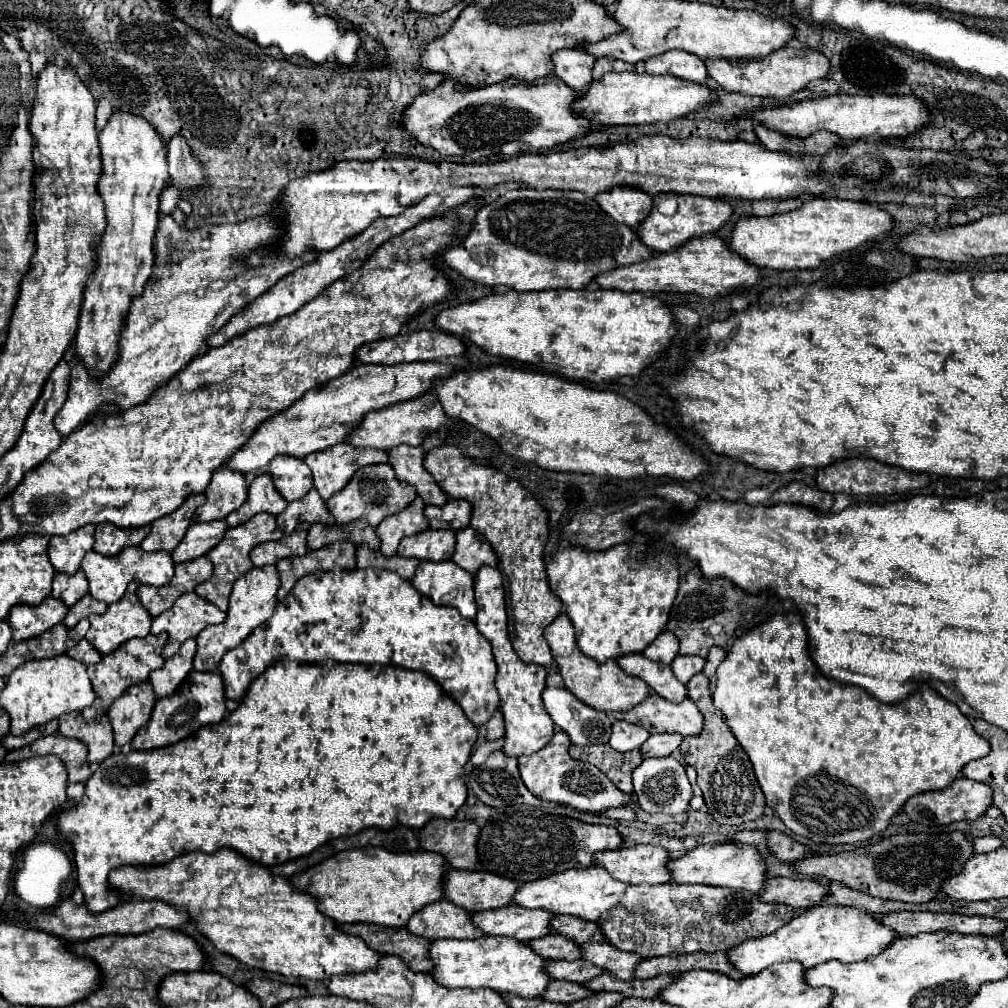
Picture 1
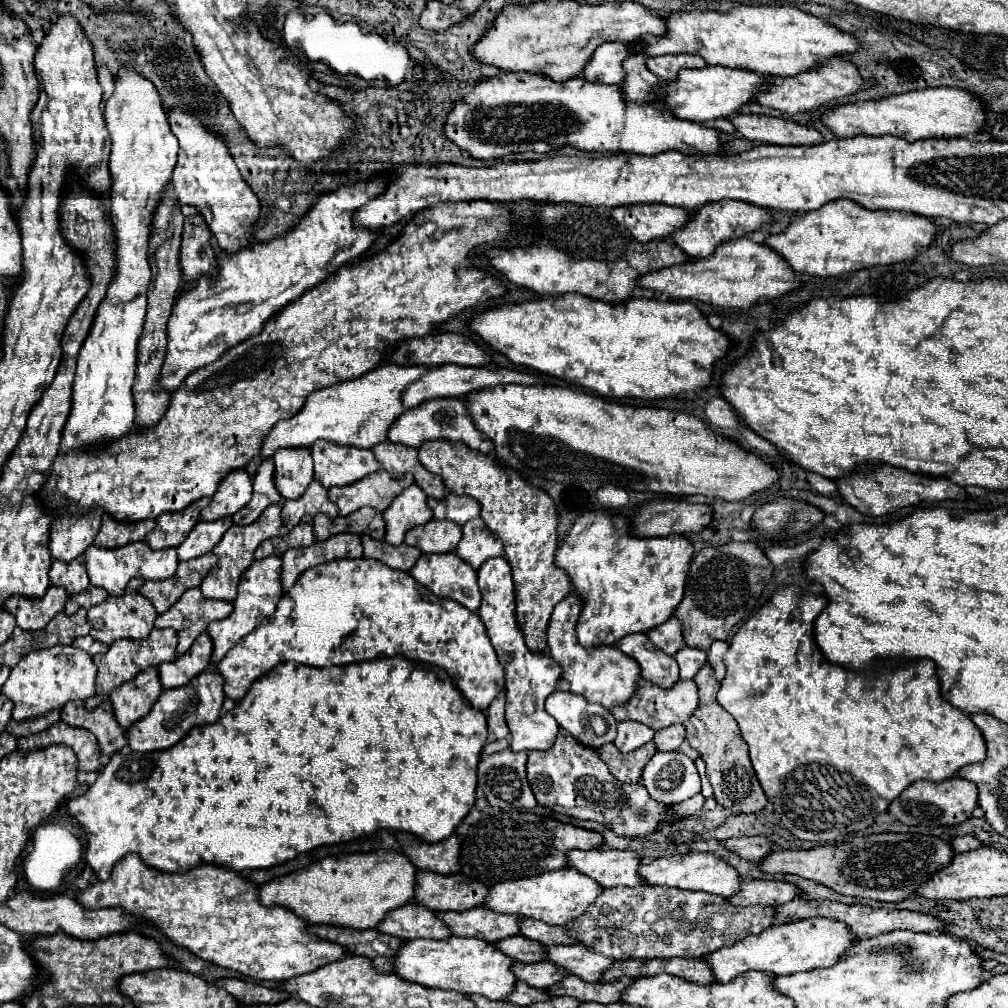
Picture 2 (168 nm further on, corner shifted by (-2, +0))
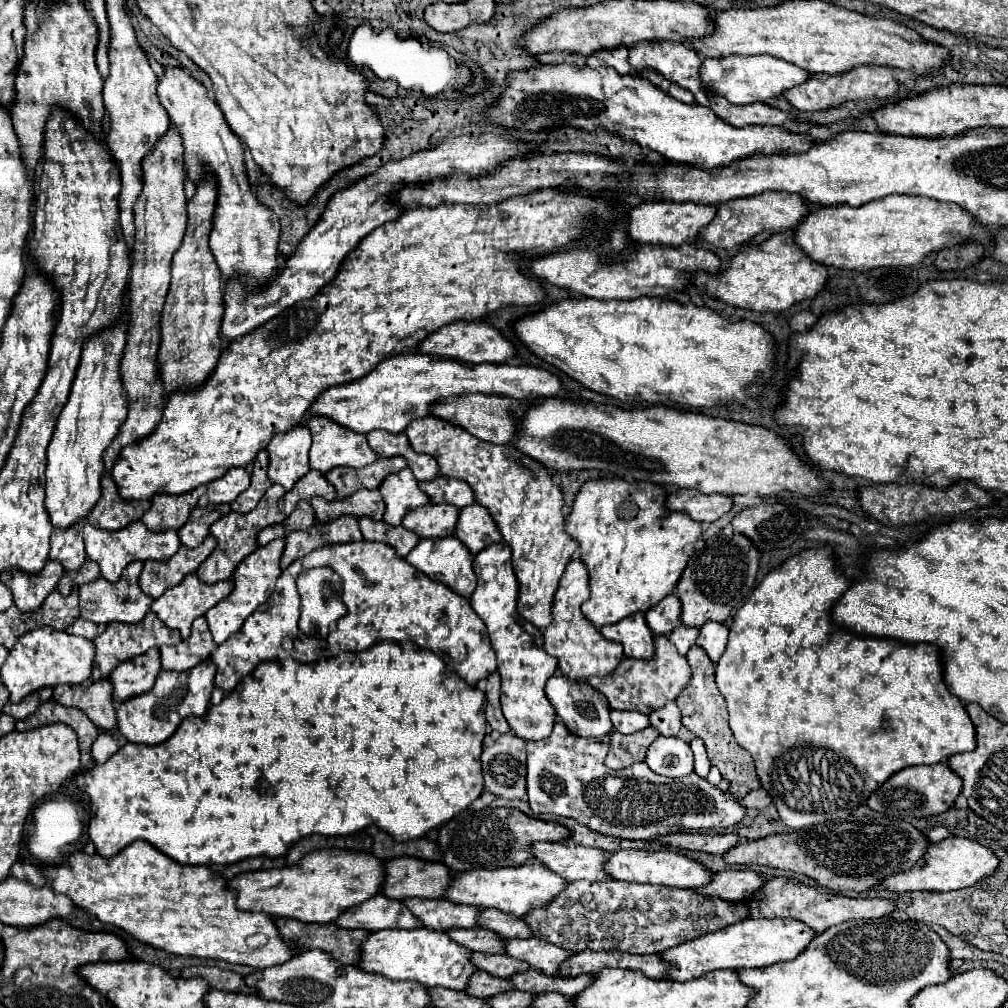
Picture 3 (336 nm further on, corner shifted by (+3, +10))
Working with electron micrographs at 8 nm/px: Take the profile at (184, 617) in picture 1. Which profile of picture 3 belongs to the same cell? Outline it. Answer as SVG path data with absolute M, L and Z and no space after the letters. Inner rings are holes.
M189 574L185 576L177 586L173 586L171 590L167 590L163 596L159 596L157 600L153 600L151 610L157 614L157 618L171 630L179 630L183 640L187 640L189 632L191 632L191 622L199 616L205 616L205 612L209 608L213 608L219 600L223 600L225 596L229 596L229 592L233 590L233 580L223 580L223 582L215 582L215 584L205 584L197 578L197 574Z

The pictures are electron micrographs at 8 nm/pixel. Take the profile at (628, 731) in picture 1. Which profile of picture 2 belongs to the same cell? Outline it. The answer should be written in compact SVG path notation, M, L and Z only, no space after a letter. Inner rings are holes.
M618 722L618 736L614 740L620 752L632 752L654 738L652 728L640 722Z

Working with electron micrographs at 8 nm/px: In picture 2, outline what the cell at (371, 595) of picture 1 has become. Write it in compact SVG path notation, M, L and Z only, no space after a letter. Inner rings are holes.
M358 558L358 560L334 560L306 570L288 592L294 606L278 606L272 620L266 618L252 634L242 638L218 664L218 672L224 676L224 692L238 702L248 692L250 684L266 674L280 662L294 660L306 666L342 666L374 658L394 658L396 654L414 660L446 668L454 682L462 682L460 692L478 710L486 710L490 702L504 688L504 670L496 658L496 652L486 636L484 624L476 612L460 606L458 602L436 598L426 586L420 586L408 572L398 572L382 562Z

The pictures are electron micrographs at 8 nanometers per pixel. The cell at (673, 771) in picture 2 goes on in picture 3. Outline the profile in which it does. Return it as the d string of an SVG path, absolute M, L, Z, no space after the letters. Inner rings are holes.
M659 736L649 746L645 762L653 772L669 778L681 778L693 772L693 752L689 744L679 738Z

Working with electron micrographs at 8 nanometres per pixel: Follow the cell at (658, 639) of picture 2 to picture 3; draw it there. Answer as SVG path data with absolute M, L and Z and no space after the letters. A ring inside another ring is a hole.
M669 594L665 600L645 612L647 624L655 636L667 636L671 630L675 630L679 626L679 616L681 602L675 594Z

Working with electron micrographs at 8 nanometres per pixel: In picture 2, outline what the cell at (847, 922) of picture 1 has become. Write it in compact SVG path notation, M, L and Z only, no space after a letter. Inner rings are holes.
M816 916L816 918L786 922L780 926L770 926L766 932L758 936L748 936L732 946L712 952L706 958L706 962L712 966L718 982L730 982L732 978L748 970L774 972L776 976L782 976L782 974L794 974L794 972L834 966L852 948L852 944L856 944L856 936L848 928L848 924L840 920Z

